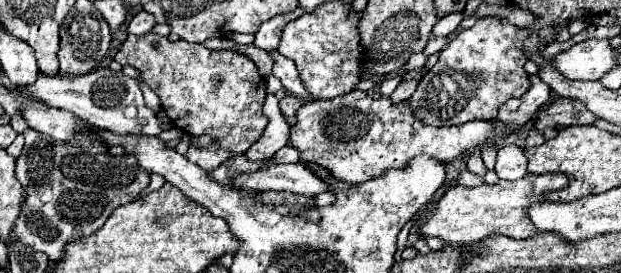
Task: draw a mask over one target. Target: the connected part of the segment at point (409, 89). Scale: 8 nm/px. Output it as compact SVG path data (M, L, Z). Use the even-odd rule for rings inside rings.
M404 79L398 87L396 87L396 91L392 93L392 101L394 103L400 103L400 101L406 101L412 93L414 93L414 89L418 87L418 79L412 79L412 81L408 81L408 79Z

